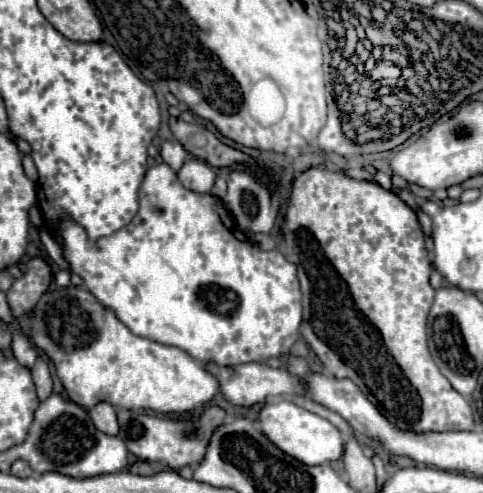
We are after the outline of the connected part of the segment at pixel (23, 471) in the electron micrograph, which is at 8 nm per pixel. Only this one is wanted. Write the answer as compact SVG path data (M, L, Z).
M16 459L12 463L12 467L10 467L10 473L16 475L16 477L30 477L32 475L32 469L30 469L30 465L24 459Z

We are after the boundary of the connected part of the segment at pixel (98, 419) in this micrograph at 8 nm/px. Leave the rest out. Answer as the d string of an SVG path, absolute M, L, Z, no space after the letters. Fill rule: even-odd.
M98 403L96 407L90 409L90 419L96 425L98 431L106 435L118 435L118 421L116 421L116 411L110 403Z

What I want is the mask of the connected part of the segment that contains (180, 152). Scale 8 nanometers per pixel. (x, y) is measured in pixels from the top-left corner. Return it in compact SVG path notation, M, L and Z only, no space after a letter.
M164 141L162 149L160 149L160 155L162 155L164 163L170 165L174 171L178 171L182 167L182 163L186 161L186 157L188 157L186 149L178 141Z

